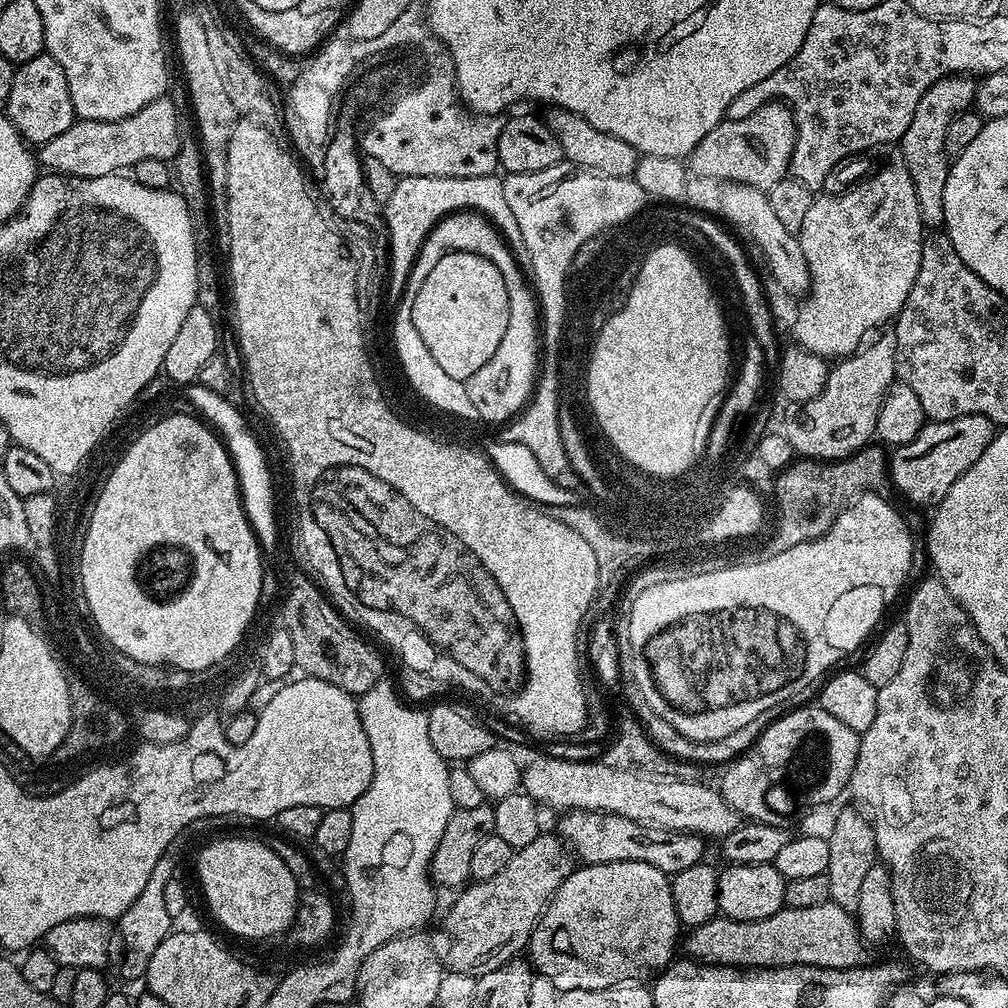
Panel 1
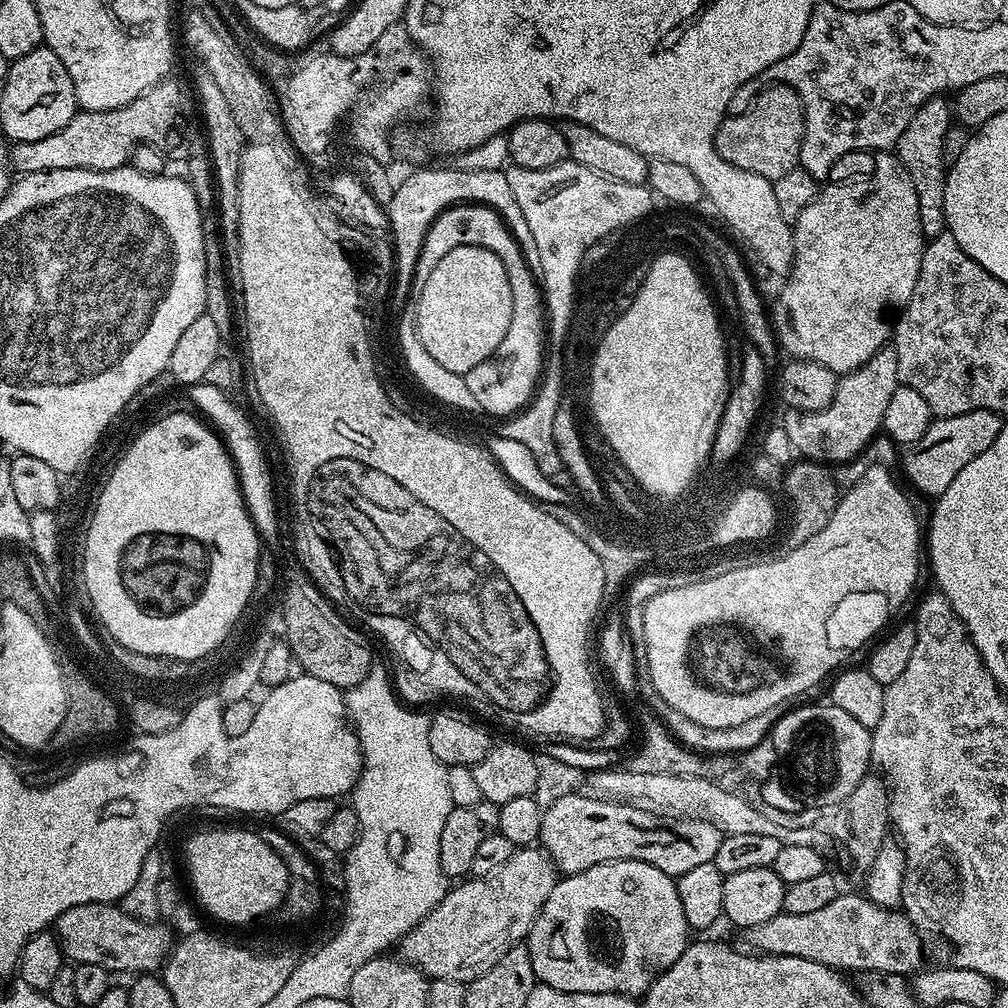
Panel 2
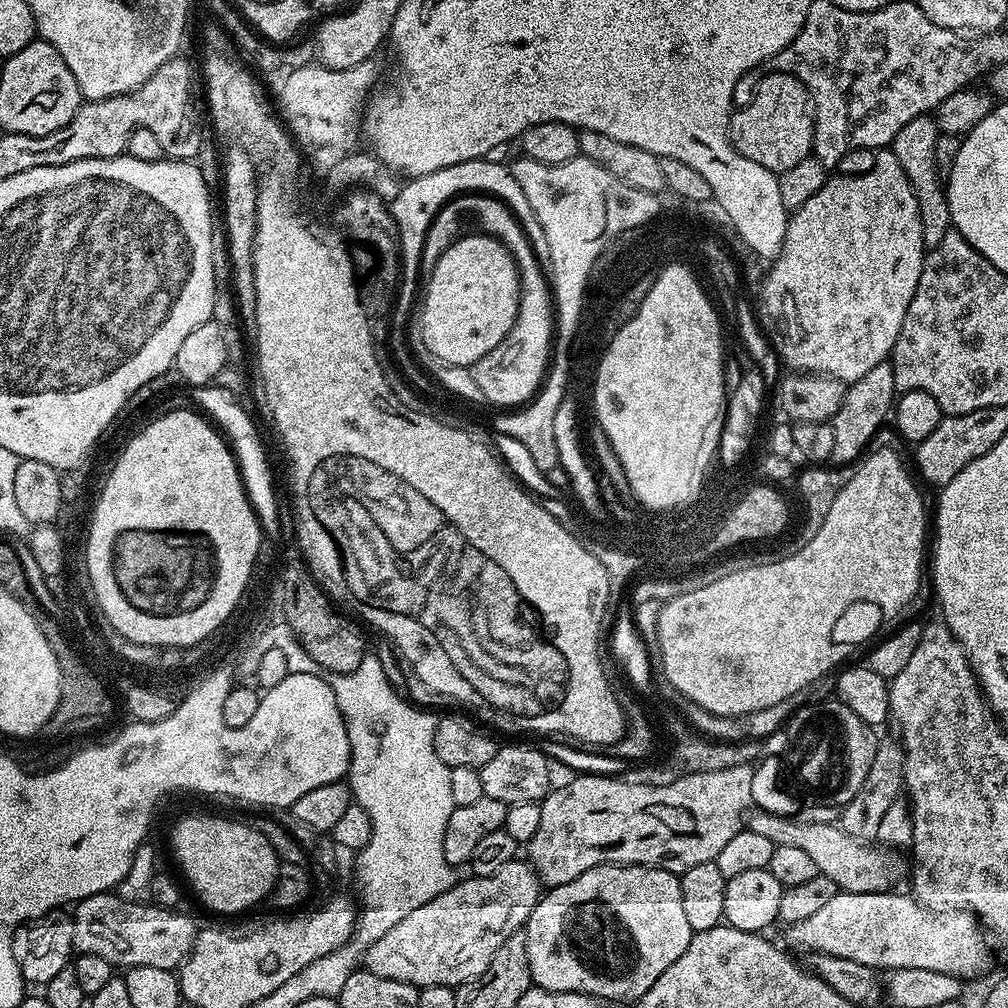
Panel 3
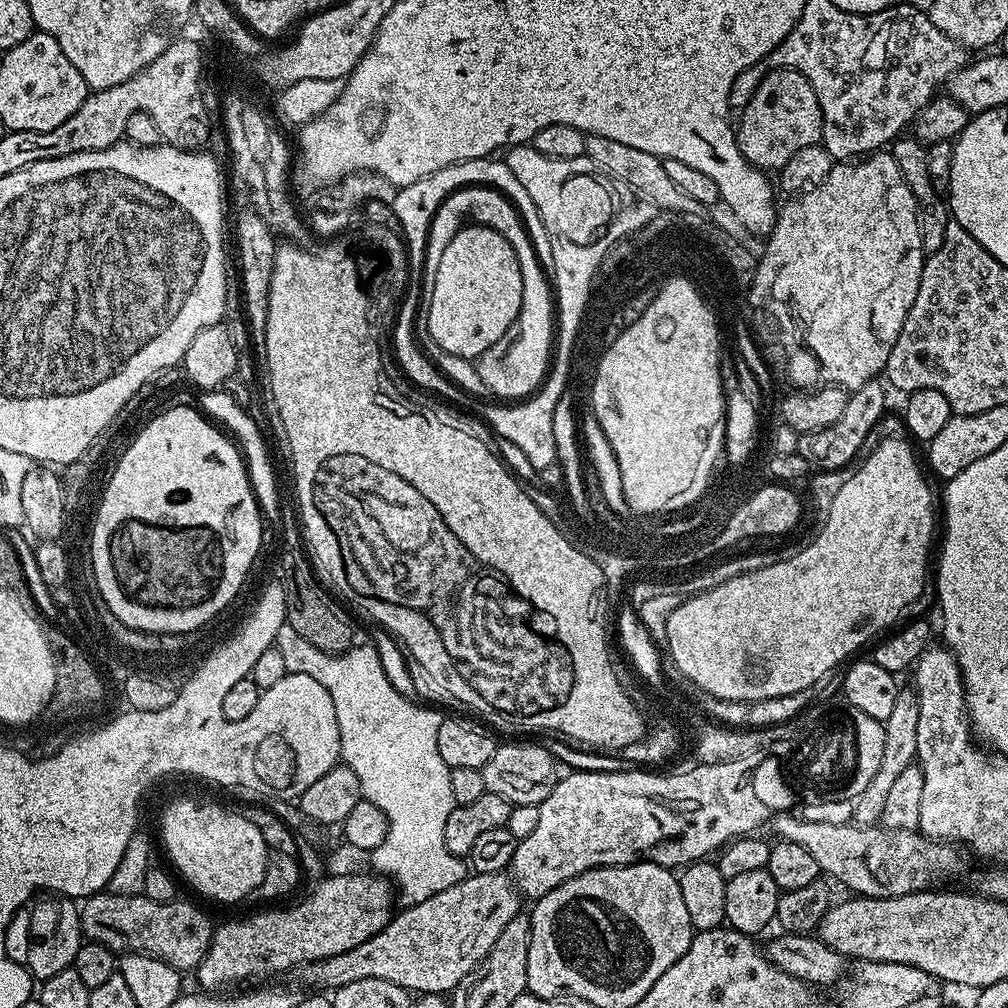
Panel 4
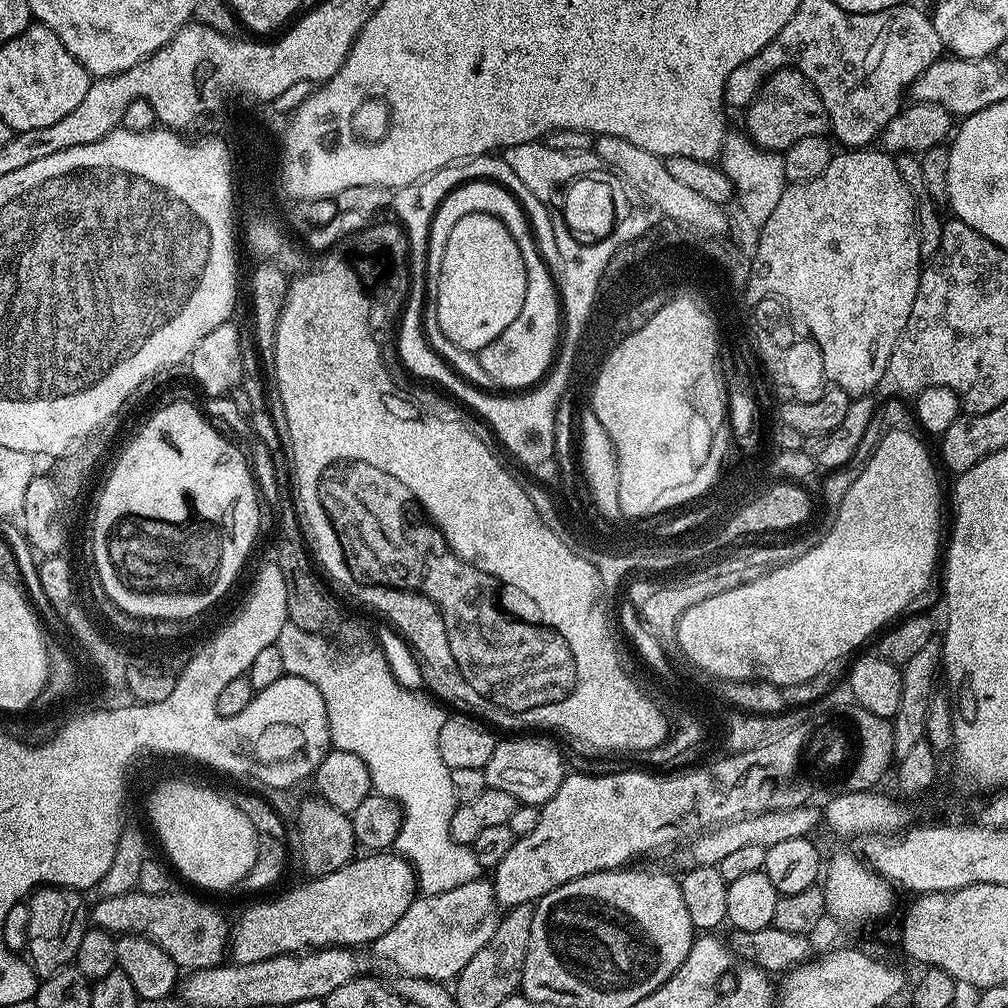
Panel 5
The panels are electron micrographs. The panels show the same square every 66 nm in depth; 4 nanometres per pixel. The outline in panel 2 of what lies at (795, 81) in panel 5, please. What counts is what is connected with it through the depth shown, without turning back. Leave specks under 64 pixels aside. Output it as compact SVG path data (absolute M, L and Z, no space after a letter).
M777 82L761 87L754 102L745 112L737 116L731 114L725 116L724 121L718 126L716 131L718 154L726 162L754 176L761 176L775 182L778 178L782 178L782 174L790 174L790 170L794 170L801 163L800 151L804 148L804 115L806 116L806 109L800 101L799 91L793 85Z

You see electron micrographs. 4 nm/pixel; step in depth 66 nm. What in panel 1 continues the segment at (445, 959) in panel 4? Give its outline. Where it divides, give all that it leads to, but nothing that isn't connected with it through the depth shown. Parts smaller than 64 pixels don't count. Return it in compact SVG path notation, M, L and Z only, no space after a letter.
M541 834L530 846L515 849L510 862L494 878L469 883L444 920L449 934L456 939L448 948L448 956L446 952L447 967L479 978L517 959L527 949L540 915L547 910L558 886L574 870L572 860L573 853L559 835Z

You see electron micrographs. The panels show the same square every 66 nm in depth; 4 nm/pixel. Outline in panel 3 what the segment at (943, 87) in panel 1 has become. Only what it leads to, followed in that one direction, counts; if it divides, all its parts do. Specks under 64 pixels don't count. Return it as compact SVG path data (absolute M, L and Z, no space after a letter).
M925 114L906 122L906 126L902 126L898 134L894 134L890 145L894 158L898 158L898 166L906 170L906 178L914 190L914 198L918 198L918 214L922 218L922 242L925 249L936 248L938 242L942 242L942 238L946 238L948 231L953 228L946 184L936 157L940 133L935 119Z

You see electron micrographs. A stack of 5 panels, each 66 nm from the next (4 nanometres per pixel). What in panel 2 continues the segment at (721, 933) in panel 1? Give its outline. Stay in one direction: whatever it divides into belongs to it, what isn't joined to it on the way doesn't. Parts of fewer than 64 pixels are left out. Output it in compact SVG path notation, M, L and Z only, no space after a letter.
M863 894L838 895L830 906L822 906L822 910L810 914L783 911L770 918L770 922L762 922L762 926L743 929L742 936L753 953L810 958L810 962L825 964L848 974L889 972L907 977L926 960L920 936L903 911L878 906Z

